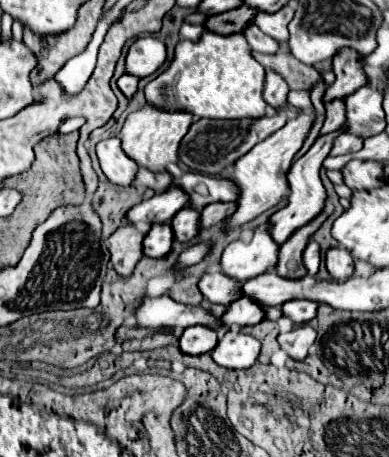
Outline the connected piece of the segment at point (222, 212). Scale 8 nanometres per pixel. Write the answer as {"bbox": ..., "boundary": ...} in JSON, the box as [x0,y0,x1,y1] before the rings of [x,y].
{"bbox":[200,202,236,228],"boundary":[[[216,202],[216,204],[208,204],[204,206],[202,214],[200,214],[200,224],[202,228],[210,228],[214,224],[220,224],[224,220],[228,220],[232,216],[232,210],[236,210],[236,202]]]}

